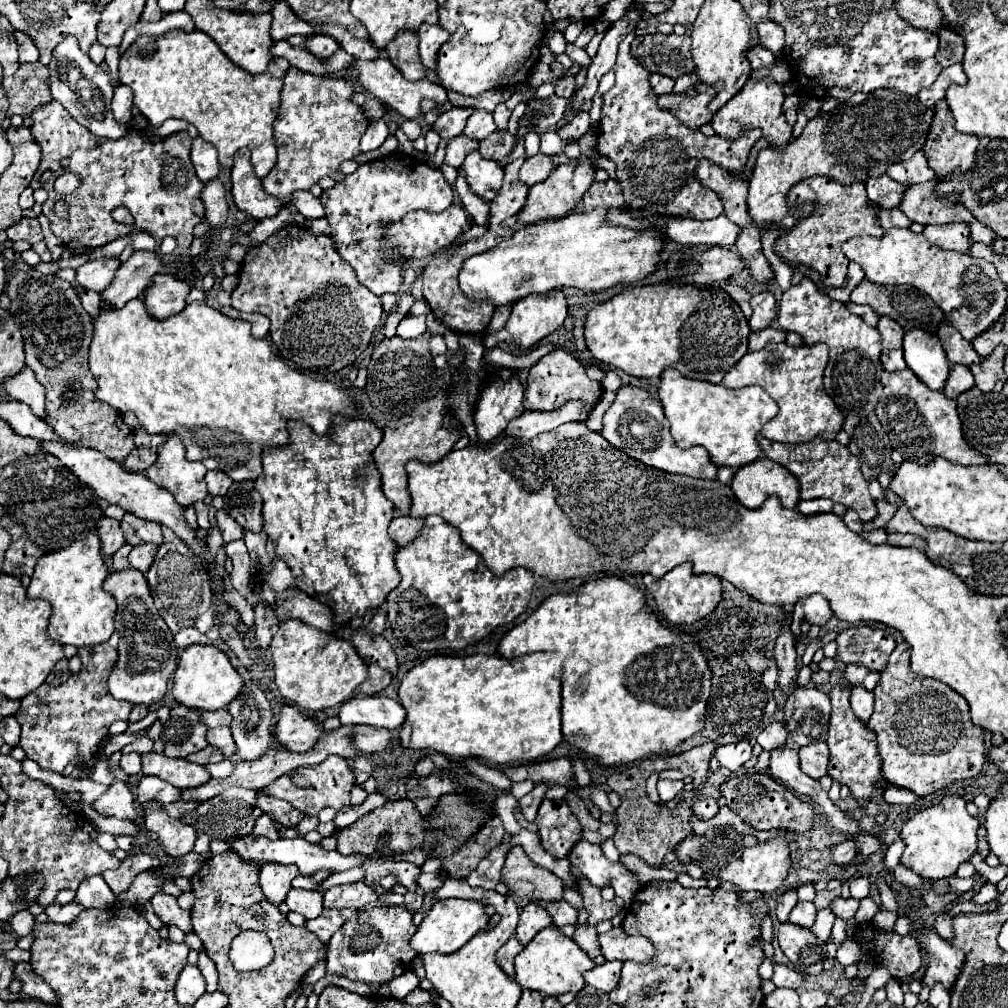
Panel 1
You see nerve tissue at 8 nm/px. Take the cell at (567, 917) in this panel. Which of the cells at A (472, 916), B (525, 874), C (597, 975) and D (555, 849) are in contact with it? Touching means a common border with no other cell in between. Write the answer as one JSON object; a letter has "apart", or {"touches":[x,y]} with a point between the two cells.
{"A":"apart","B":{"touches":[553,901]},"C":"apart","D":"apart"}

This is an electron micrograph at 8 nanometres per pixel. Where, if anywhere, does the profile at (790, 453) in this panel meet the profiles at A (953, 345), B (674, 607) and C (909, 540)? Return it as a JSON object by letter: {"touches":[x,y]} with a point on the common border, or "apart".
{"A":"apart","B":"apart","C":"apart"}

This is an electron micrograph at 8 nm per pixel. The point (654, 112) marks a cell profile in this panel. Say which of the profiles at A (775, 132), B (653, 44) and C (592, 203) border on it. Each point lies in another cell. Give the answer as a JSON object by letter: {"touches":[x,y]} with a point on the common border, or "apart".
{"A":{"touches":[740,133]},"B":{"touches":[641,63]},"C":{"touches":[621,191]}}

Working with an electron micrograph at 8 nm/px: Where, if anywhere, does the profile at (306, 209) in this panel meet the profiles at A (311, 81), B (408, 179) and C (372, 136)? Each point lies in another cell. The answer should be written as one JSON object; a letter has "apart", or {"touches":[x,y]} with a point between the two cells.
{"A":{"touches":[294,192]},"B":{"touches":[322,206]},"C":"apart"}

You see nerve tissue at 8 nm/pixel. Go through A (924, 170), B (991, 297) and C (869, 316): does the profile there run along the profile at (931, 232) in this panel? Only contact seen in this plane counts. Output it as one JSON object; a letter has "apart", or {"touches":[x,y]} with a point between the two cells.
{"A":"apart","B":{"touches":[942,247]},"C":"apart"}

